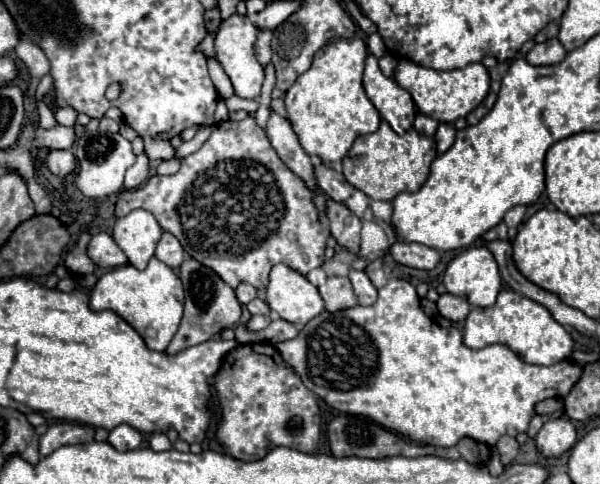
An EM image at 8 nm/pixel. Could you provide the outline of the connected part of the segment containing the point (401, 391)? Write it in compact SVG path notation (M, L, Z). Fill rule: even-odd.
M388 279L388 283L378 289L378 301L370 307L362 307L362 305L356 305L356 307L350 307L350 309L344 309L344 311L336 311L336 313L320 313L318 317L314 317L308 325L304 325L298 333L296 339L290 339L290 341L282 341L276 345L276 349L280 351L280 355L284 357L284 361L288 365L292 365L292 369L300 375L302 383L314 393L318 395L320 399L324 399L330 407L334 407L336 411L340 413L348 413L348 415L364 415L364 417L370 417L374 421L378 421L380 425L386 425L386 429L390 431L396 431L404 437L410 437L412 441L420 441L420 443L428 443L428 445L438 445L438 447L452 447L456 445L462 437L472 437L480 443L488 443L488 445L494 445L502 435L510 435L510 437L516 437L518 433L524 433L528 429L528 423L530 419L534 417L534 407L544 401L544 399L550 399L550 397L566 397L570 393L570 389L574 387L574 383L580 379L582 375L582 367L574 361L560 361L560 363L554 363L550 367L542 367L542 365L532 365L532 363L526 363L522 361L522 357L518 357L510 347L506 345L488 345L488 347L482 347L482 349L468 349L464 347L462 343L462 333L456 329L456 327L440 327L438 323L434 323L430 317L424 315L422 307L420 307L420 297L416 295L416 289L414 285L410 285L408 281L404 279Z

